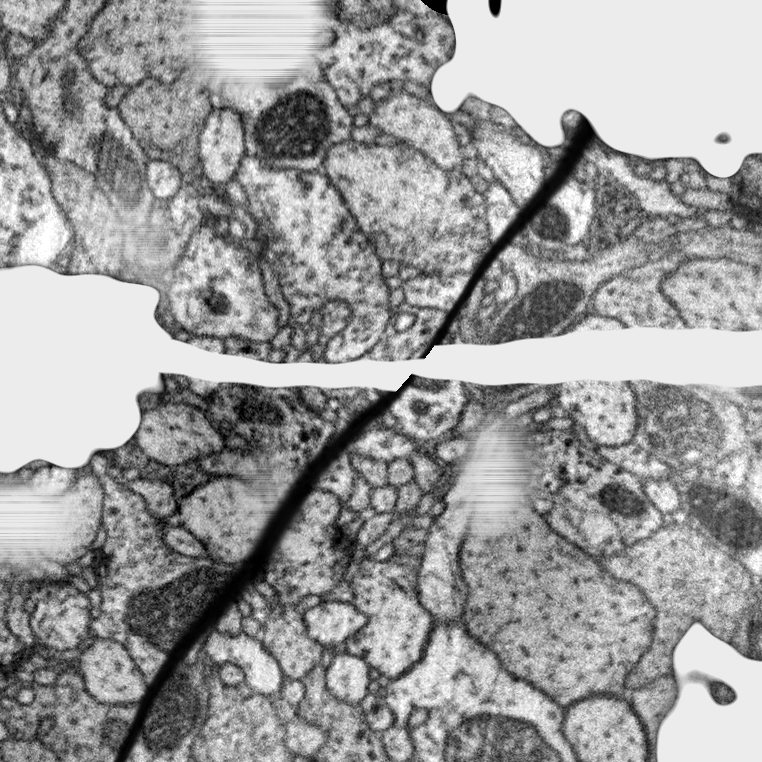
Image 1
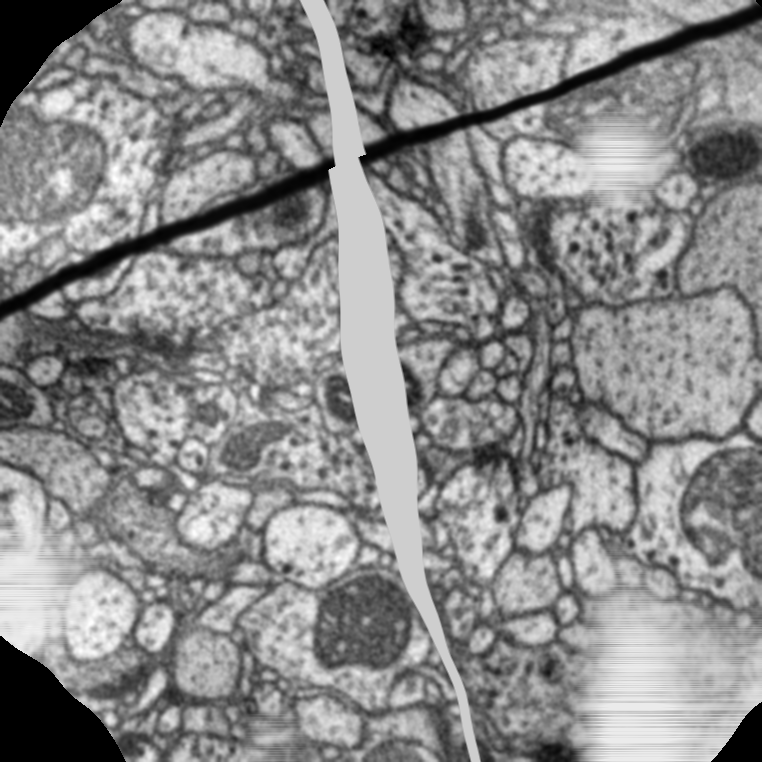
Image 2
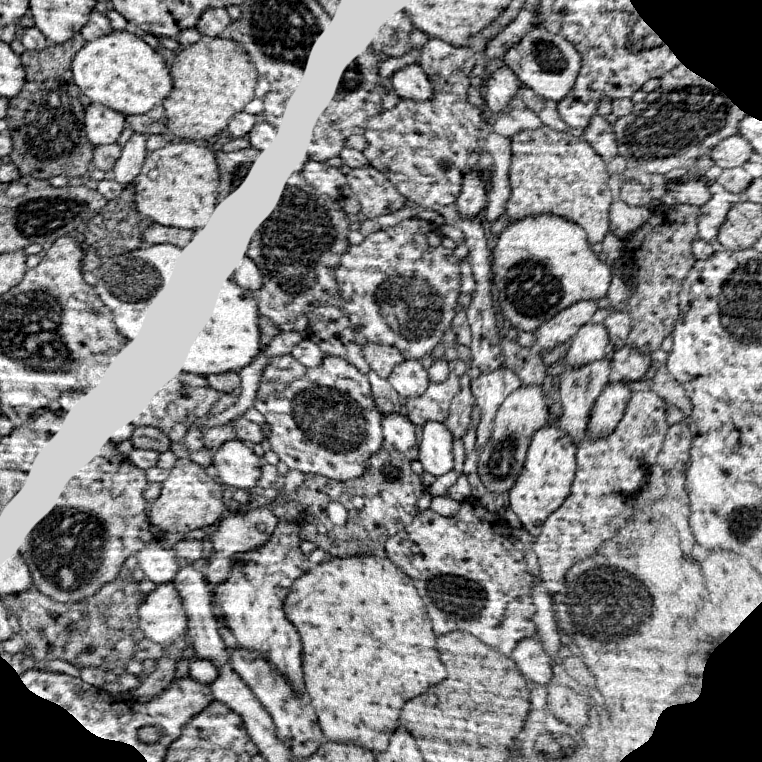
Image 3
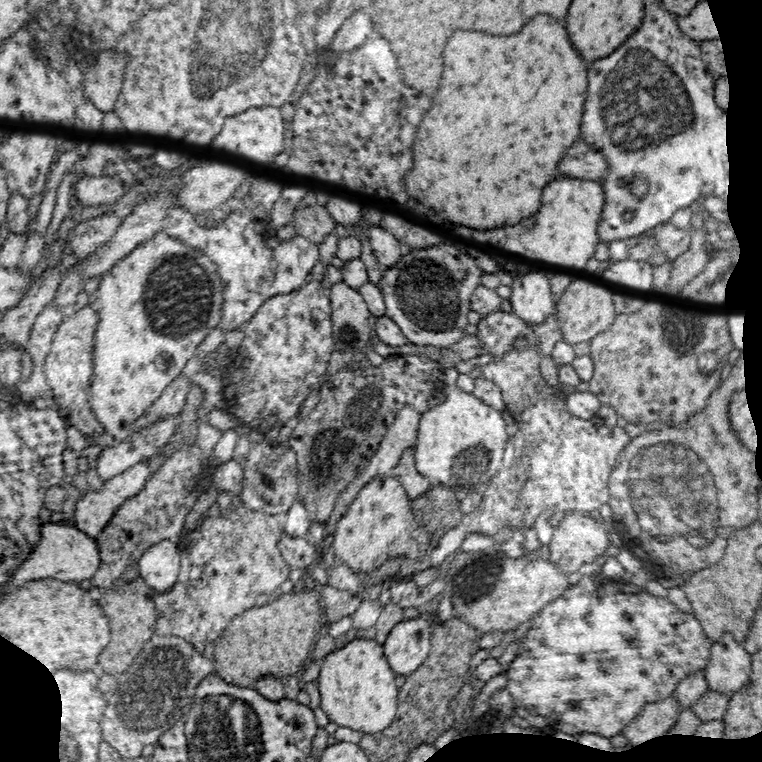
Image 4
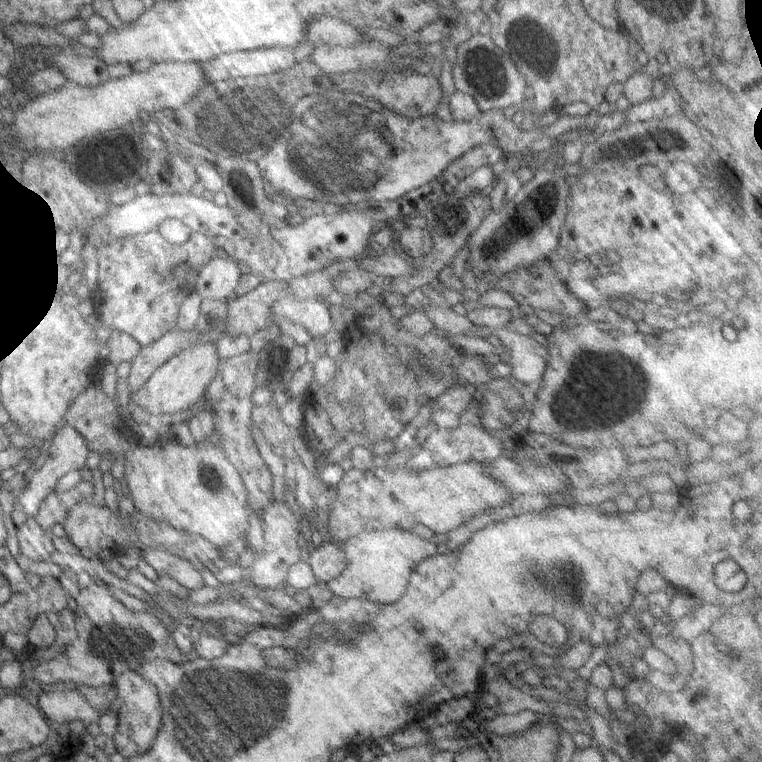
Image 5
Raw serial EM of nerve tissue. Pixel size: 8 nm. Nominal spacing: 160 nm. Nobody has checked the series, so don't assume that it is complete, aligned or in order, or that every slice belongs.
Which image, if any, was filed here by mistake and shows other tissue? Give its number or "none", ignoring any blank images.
5

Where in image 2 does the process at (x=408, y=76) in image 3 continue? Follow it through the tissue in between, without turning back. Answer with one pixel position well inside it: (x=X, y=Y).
(x=44, y=371)

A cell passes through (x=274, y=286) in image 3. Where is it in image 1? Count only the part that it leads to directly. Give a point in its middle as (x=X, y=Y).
(x=294, y=441)

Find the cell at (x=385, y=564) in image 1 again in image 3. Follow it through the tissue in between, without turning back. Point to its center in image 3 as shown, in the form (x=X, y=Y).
(x=253, y=595)

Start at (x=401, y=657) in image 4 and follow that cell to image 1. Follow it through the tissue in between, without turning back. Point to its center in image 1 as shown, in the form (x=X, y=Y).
(x=50, y=482)

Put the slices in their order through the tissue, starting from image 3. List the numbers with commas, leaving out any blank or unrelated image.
3, 4, 2, 1

